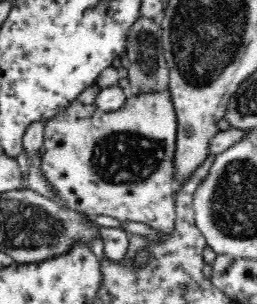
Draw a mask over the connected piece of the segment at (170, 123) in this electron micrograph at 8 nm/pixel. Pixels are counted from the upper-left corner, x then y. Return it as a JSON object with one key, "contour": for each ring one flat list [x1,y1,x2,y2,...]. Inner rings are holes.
{"contour":[[169,90,131,95,123,107,114,112,103,112,95,104,84,105,75,99,44,124,45,153,40,157,40,170,65,208,93,218,106,215,119,222,144,223,157,232,173,232,176,225,173,160,177,118]]}

